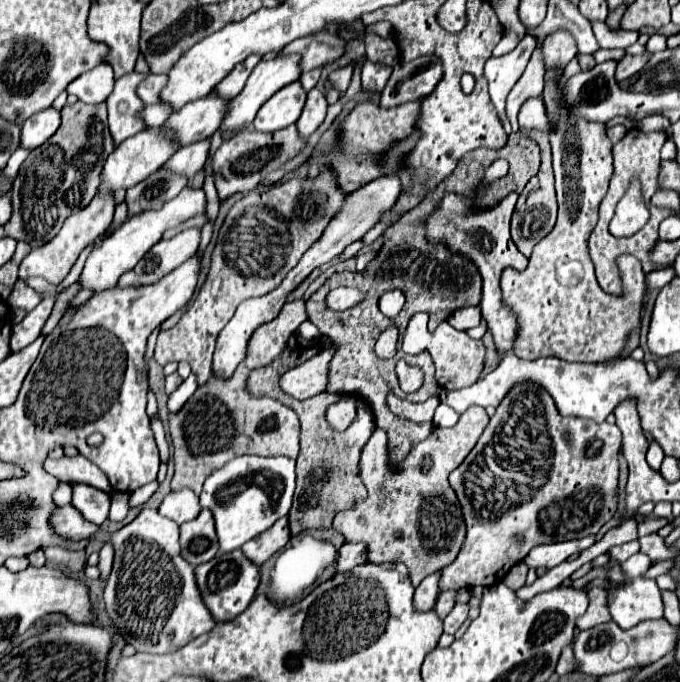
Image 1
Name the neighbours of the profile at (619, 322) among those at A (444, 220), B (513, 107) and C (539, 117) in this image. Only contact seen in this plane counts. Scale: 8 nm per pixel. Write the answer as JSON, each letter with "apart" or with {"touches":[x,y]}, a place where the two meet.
{"A":{"touches":[509,307]},"B":{"touches":[544,84]},"C":{"touches":[548,115]}}

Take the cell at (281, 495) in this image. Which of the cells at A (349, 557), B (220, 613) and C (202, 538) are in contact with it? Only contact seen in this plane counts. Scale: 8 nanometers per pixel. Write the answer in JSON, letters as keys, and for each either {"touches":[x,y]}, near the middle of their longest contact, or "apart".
{"A":"apart","B":{"touches":[229,552]},"C":{"touches":[214,526]}}

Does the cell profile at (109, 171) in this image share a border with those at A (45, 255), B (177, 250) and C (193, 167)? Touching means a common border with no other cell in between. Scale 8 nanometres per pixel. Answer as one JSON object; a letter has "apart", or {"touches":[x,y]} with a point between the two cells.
{"A":{"touches":[104,193]},"B":"apart","C":{"touches":[169,158]}}

